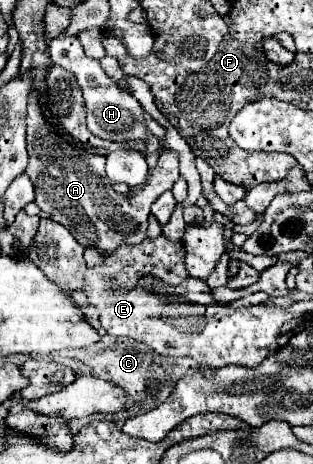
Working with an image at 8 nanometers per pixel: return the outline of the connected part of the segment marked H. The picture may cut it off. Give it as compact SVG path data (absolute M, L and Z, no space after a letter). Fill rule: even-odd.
M59 35L49 43L49 53L55 65L61 65L65 69L71 69L83 89L85 97L85 109L87 109L87 127L93 135L107 139L107 141L129 141L129 139L141 139L145 141L149 131L143 121L143 107L131 93L121 91L109 75L99 67L99 61L87 57L83 53L83 45L75 35Z

